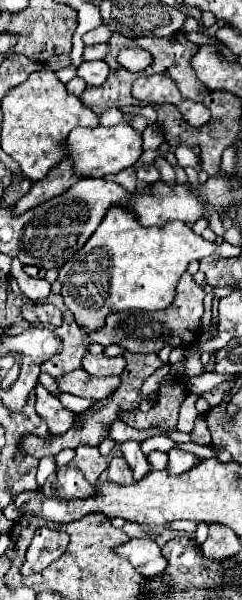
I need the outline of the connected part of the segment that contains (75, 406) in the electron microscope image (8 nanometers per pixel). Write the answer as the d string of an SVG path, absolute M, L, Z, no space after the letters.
M60 393L58 399L62 401L62 405L64 405L66 409L70 409L70 411L74 411L74 413L82 413L84 409L88 409L88 407L92 405L90 399L80 399L80 397L68 395L68 393Z

